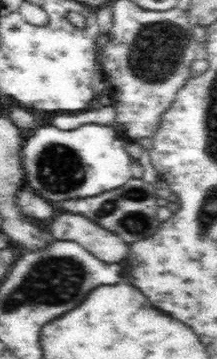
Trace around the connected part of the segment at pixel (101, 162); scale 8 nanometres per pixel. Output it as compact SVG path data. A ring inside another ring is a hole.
M84 123L72 131L62 131L57 127L36 129L32 137L26 139L20 149L21 169L25 174L25 188L36 193L56 207L58 201L92 197L120 186L126 186L133 178L130 167L134 159L124 148L127 135L113 125ZM94 179L96 189L84 189Z

